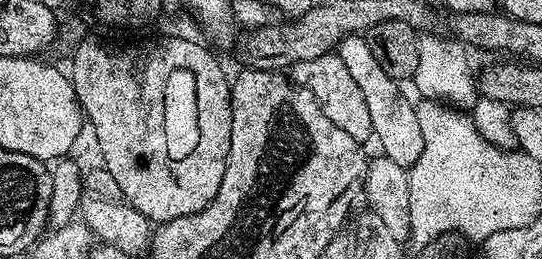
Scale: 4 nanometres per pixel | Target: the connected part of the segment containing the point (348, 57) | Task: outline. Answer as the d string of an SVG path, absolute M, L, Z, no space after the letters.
M348 35L336 49L336 54L342 58L350 78L358 84L362 96L369 107L372 133L379 142L381 153L392 162L403 168L412 168L414 162L421 157L425 142L422 137L422 126L419 125L416 107L401 92L401 85L394 81L375 58L370 50L367 39L363 35Z

